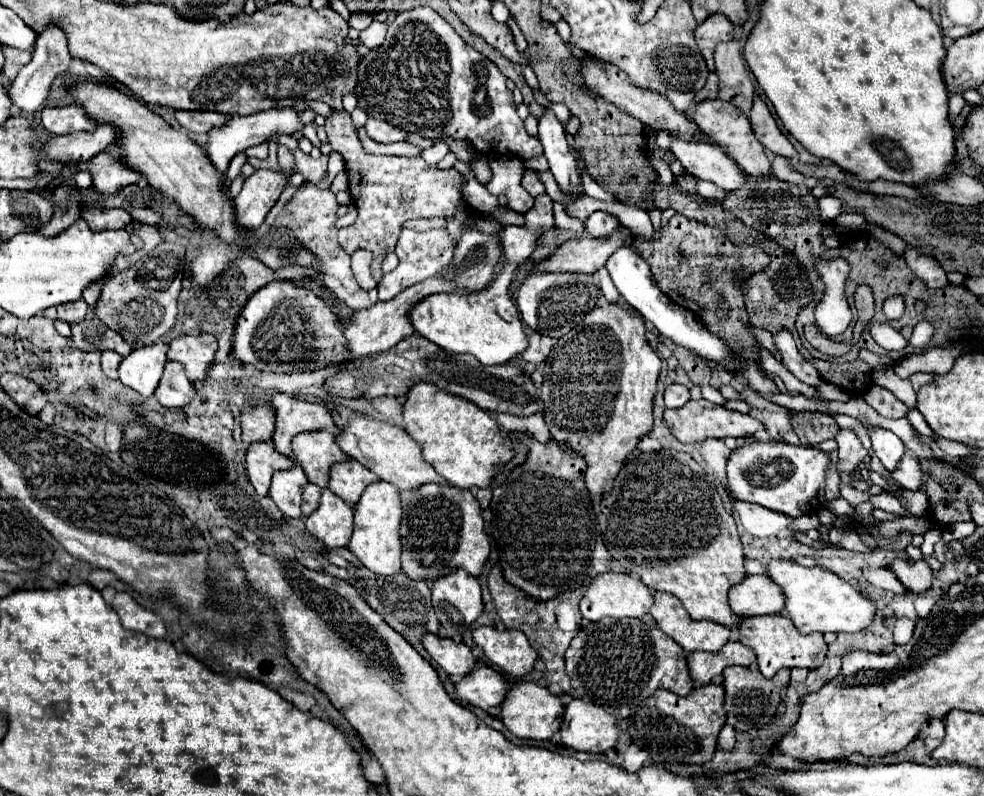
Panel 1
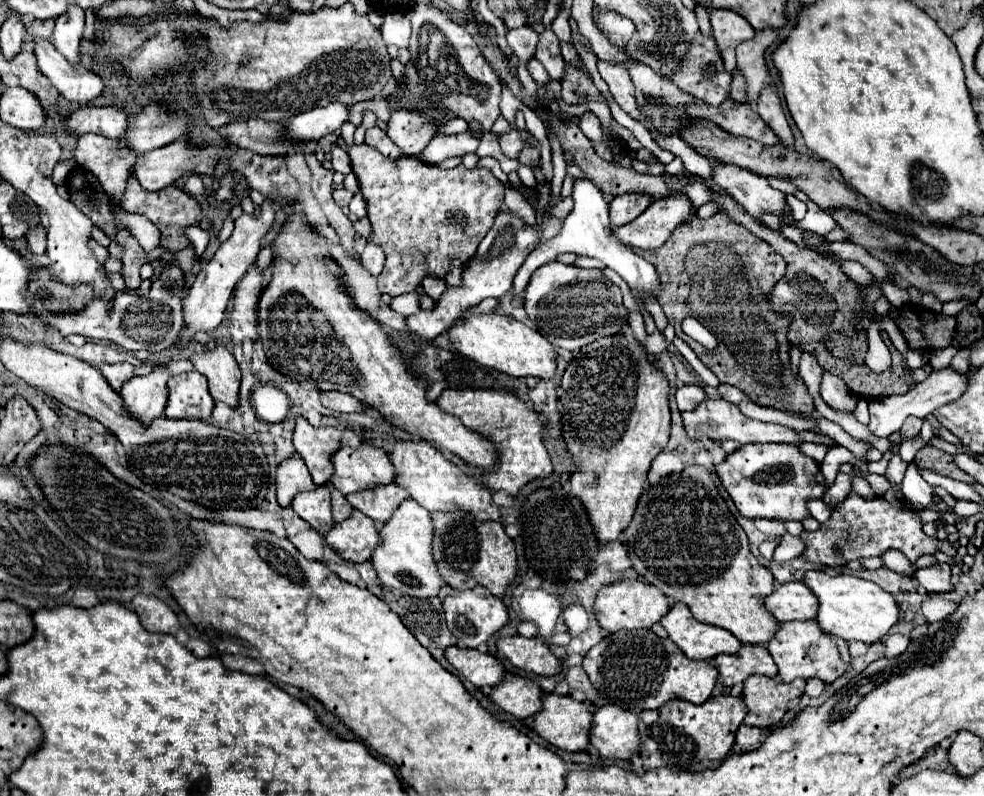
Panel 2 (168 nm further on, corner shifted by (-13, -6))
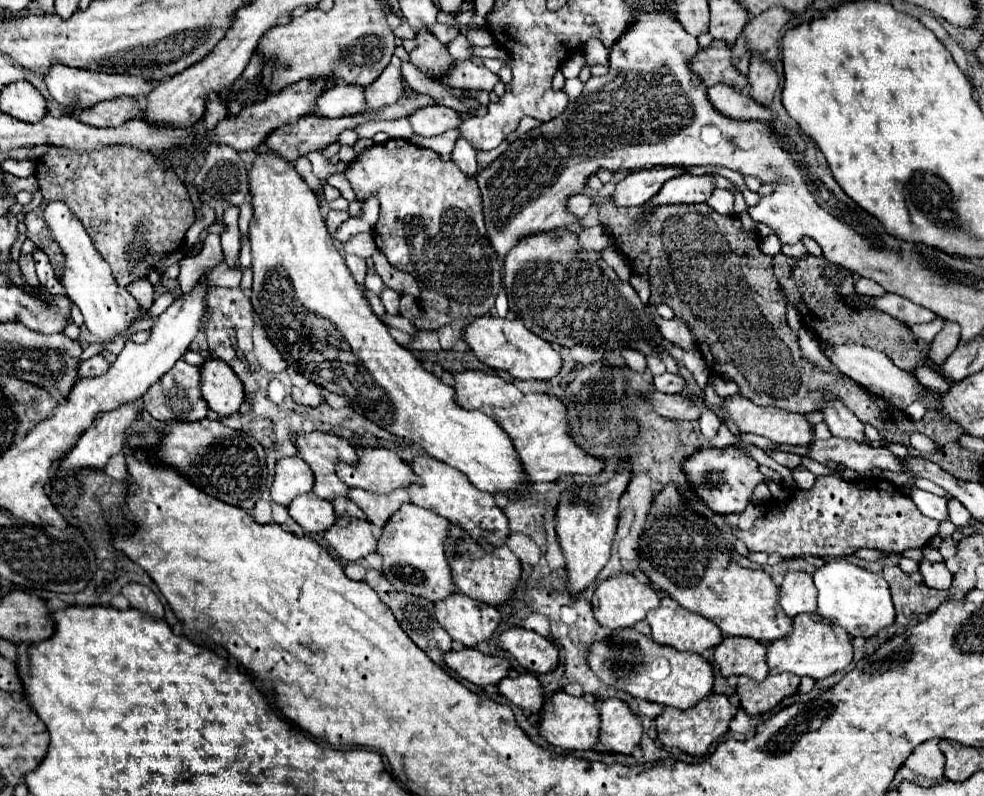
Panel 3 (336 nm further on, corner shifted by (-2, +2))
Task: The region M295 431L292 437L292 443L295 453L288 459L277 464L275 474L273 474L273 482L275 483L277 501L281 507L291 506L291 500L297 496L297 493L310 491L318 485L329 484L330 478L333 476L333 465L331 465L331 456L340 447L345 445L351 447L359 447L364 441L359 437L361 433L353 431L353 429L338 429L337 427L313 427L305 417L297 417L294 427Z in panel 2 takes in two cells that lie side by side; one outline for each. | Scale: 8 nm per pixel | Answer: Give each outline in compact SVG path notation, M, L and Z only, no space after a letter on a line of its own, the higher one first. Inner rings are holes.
M297 417L292 437L295 452L305 462L315 486L329 484L333 476L331 456L345 445L359 447L364 441L361 433L337 427L313 427L305 417Z
M295 452L288 459L283 459L276 468L273 482L277 487L277 501L281 507L291 506L291 500L297 496L297 493L315 489L309 470L298 453Z

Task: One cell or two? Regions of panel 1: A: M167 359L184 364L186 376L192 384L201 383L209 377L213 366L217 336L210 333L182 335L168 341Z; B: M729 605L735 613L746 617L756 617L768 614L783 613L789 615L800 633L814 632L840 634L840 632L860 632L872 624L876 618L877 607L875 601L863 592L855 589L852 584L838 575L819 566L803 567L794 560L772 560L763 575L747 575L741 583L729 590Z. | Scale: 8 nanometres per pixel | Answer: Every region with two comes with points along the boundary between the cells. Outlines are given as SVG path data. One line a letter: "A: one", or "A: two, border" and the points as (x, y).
A: one
B: two, border (766, 572), (785, 594), (782, 612)

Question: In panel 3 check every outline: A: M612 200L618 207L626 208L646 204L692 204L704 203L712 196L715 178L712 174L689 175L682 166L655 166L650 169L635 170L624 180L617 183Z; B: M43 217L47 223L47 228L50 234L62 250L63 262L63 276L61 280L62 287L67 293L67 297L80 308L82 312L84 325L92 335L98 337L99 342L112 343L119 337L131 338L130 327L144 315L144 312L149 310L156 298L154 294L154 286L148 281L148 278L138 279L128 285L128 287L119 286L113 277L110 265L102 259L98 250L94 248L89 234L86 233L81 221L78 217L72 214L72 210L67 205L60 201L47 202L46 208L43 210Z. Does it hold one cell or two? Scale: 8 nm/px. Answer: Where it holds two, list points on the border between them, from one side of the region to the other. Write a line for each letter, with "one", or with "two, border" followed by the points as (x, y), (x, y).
A: two, border (685, 173), (668, 180), (648, 201), (649, 203)
B: two, border (126, 288), (135, 300), (144, 311)

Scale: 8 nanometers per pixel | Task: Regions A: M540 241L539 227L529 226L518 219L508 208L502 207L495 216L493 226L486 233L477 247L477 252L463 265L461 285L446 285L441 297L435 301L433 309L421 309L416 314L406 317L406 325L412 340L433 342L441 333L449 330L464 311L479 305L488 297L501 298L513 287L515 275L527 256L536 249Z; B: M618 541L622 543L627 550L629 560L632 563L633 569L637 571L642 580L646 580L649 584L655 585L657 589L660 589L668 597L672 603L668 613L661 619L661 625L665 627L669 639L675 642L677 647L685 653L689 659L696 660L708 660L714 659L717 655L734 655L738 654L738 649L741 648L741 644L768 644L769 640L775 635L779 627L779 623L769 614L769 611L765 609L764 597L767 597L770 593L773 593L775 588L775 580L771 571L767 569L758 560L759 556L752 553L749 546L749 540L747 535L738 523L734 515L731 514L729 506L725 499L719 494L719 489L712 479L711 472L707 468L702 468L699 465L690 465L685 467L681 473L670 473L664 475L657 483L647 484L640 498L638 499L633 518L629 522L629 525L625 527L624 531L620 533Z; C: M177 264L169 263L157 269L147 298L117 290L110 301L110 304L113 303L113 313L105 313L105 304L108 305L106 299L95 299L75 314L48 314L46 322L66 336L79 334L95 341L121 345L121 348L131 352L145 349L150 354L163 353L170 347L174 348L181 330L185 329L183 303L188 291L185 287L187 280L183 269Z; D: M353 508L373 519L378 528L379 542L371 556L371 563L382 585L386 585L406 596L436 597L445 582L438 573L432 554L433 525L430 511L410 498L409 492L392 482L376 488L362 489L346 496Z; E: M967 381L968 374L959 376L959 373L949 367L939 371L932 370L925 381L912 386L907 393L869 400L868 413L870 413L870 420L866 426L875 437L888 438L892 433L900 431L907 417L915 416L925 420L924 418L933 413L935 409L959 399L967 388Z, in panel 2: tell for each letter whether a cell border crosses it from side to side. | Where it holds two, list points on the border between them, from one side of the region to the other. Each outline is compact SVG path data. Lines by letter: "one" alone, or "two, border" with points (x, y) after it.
A: one
B: two, border (673, 602), (682, 602), (698, 620), (725, 628), (742, 643)
C: one
D: two, border (409, 498), (405, 498), (394, 509), (389, 518), (379, 525)
E: one

